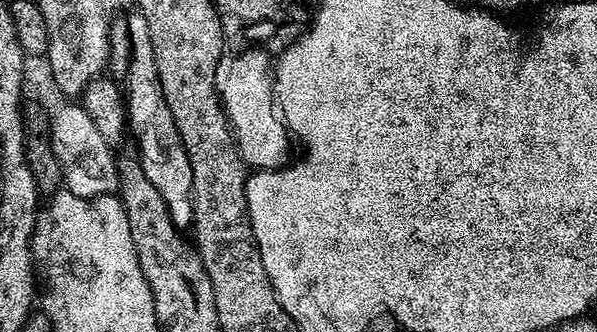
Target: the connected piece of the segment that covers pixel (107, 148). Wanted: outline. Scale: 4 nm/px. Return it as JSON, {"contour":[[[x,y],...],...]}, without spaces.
{"contour":[[[82,104],[63,106],[56,114],[50,115],[51,143],[53,152],[61,164],[63,186],[73,196],[82,198],[100,198],[106,194],[115,194],[119,188],[119,167],[116,155],[111,155],[112,143],[101,136],[101,131],[89,120]]]}

